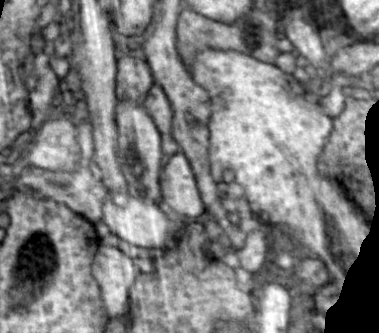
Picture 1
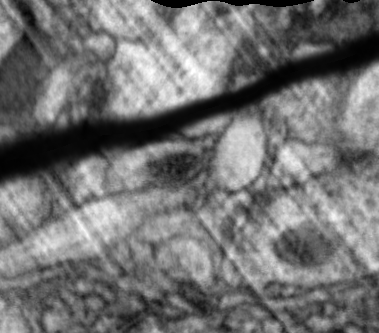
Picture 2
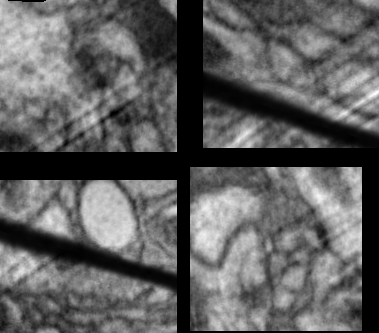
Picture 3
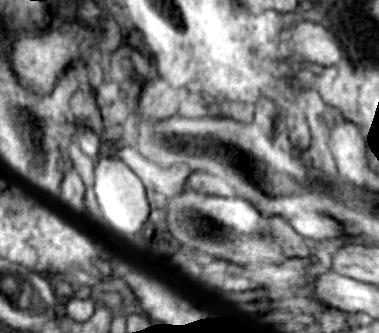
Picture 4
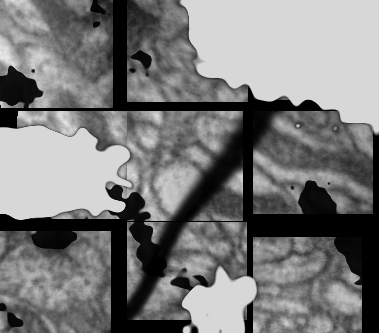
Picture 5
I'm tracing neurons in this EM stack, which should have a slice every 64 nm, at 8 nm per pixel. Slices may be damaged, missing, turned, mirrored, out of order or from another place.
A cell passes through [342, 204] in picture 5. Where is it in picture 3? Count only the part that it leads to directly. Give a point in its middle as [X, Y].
[311, 44]

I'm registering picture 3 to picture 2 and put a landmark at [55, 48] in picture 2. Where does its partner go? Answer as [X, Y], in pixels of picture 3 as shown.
[127, 14]

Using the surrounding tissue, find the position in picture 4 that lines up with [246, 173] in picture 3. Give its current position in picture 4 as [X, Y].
[76, 7]

